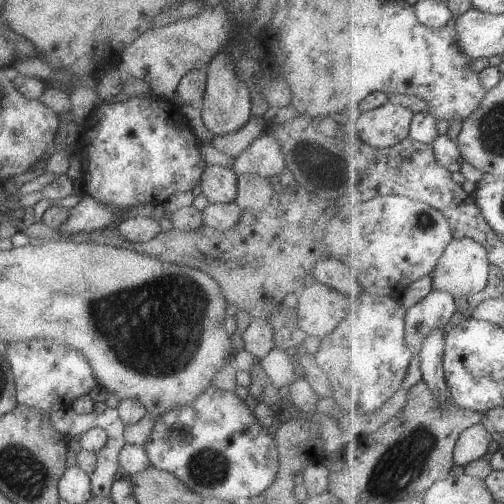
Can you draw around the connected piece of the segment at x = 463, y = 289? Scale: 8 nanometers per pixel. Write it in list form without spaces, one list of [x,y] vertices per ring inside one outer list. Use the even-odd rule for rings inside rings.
[[[455,238],[432,274],[434,290],[453,294],[456,298],[458,296],[471,297],[481,293],[488,286],[490,280],[493,263],[489,254],[489,248],[476,239]]]

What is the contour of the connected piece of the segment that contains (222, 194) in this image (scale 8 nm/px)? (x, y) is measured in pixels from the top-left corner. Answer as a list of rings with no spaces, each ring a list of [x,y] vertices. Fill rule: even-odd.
[[[222,165],[206,166],[201,179],[202,194],[210,203],[234,203],[237,197],[237,174]]]

